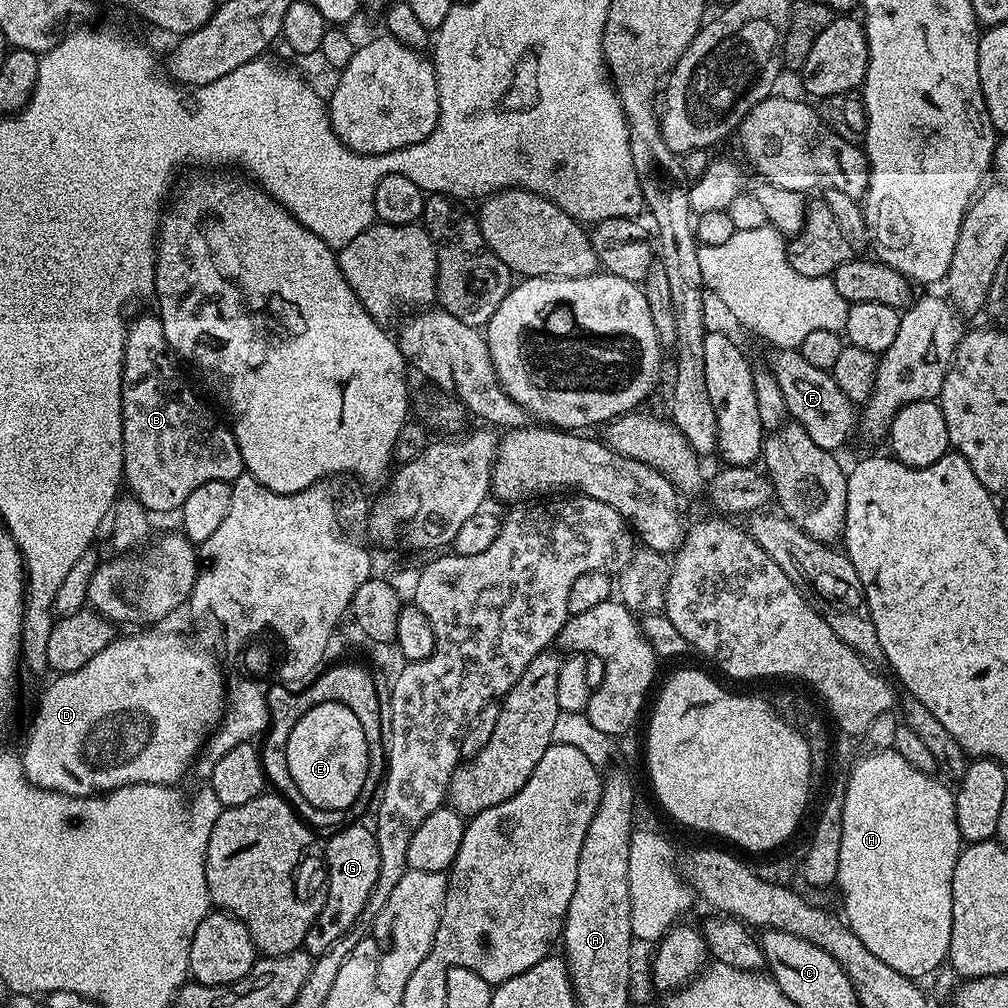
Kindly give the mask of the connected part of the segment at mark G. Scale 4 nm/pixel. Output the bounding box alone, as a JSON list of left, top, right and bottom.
[302,822,378,958]

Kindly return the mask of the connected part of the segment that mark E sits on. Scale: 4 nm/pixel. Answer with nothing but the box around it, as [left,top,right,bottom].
[288,704,368,810]

